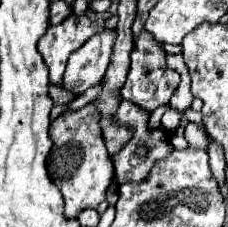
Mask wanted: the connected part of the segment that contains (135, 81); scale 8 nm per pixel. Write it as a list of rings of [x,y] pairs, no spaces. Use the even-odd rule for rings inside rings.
[[[133,22],[133,52],[131,52],[131,68],[127,74],[127,80],[121,88],[123,100],[137,102],[141,110],[155,110],[157,106],[165,106],[169,98],[173,96],[175,88],[179,86],[179,74],[165,64],[165,50],[161,44],[157,44],[151,34],[143,30],[143,24]]]

